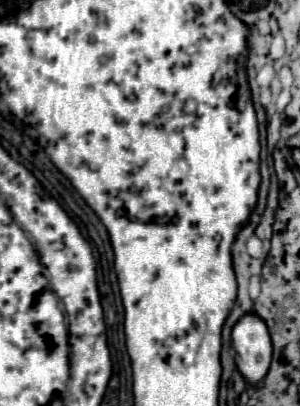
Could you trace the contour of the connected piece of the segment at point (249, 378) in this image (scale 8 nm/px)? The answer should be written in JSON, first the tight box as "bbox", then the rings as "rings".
{"bbox":[232,314,272,386],"rings":[[[246,314],[232,330],[236,368],[250,386],[258,386],[272,360],[272,342],[266,324],[256,314]]]}

